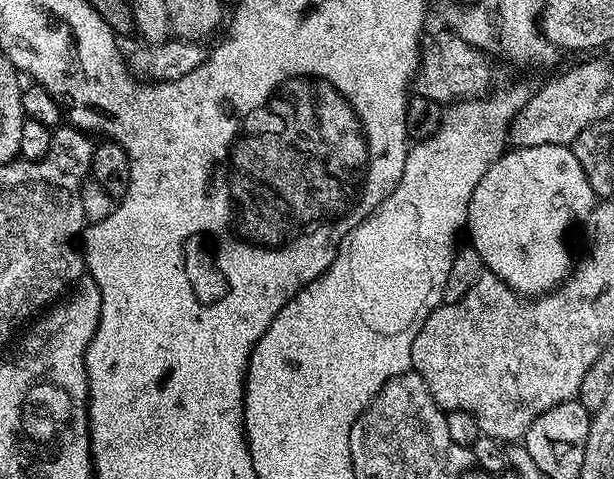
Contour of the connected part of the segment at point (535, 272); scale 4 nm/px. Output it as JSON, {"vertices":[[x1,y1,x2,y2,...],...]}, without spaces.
{"vertices":[[540,144,539,146,520,146,507,149,484,172,472,200,468,204,465,229,470,230,469,245,480,252,483,267,495,274,504,284,508,284,523,296,549,294,557,290,572,273,572,258,566,247,566,233,574,221,585,219,594,209,596,195,589,186,584,170,576,160,570,146]]}

